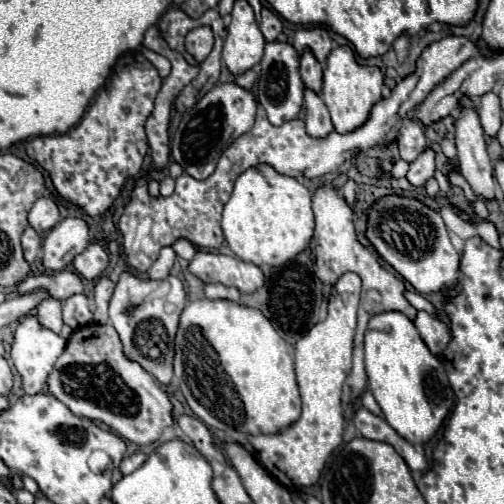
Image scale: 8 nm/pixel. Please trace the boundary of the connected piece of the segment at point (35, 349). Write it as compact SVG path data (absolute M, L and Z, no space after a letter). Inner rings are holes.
M28 315L28 317L24 317L20 321L20 325L18 325L16 333L14 333L10 355L14 359L16 371L22 377L22 389L26 389L28 395L38 395L38 393L44 391L46 379L50 377L50 371L54 369L54 363L56 363L58 355L62 355L64 349L66 349L66 339L62 339L54 331L42 329L34 315Z

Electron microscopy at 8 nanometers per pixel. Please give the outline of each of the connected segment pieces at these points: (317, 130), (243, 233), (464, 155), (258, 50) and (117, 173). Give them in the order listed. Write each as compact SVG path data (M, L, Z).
M306 89L304 95L304 105L306 105L306 131L310 137L326 137L330 131L334 131L334 125L330 121L330 113L326 111L326 105L322 99Z
M258 165L242 173L230 201L224 205L222 231L236 257L254 265L280 267L302 253L314 235L312 193L294 177L276 173L268 165Z
M462 99L462 117L456 121L458 171L482 199L494 199L494 165L486 151L484 129L470 99Z
M236 1L232 9L232 23L228 39L224 41L222 59L232 75L242 75L260 63L264 55L264 35L254 19L248 1Z
M138 51L124 53L114 65L106 91L98 93L96 101L86 111L82 121L64 135L34 137L32 141L26 143L28 157L32 157L44 171L48 171L52 185L62 199L80 207L90 217L106 213L108 207L114 203L114 199L124 189L124 183L142 169L144 157L148 153L148 139L146 139L144 123L150 117L150 111L154 111L154 99L156 99L160 87L162 87L162 79L160 79L158 71L152 67L152 63L142 53L138 53Z

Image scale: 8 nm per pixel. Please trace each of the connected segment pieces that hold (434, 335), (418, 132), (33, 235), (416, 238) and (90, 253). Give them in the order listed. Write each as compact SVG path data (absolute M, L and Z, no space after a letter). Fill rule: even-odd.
M420 311L414 319L414 325L416 329L420 331L424 343L428 345L428 349L434 353L434 355L440 355L448 343L452 341L452 333L450 333L450 325L432 317L430 313L426 311Z
M402 119L400 127L398 127L398 151L400 157L408 163L412 163L414 159L418 159L418 155L422 155L422 151L426 151L428 143L424 137L424 129L420 123L410 121L410 119Z
M26 227L26 231L22 233L22 247L24 247L24 259L28 263L32 263L38 257L40 245L42 245L40 235L32 227Z
M384 197L378 199L368 211L366 237L376 251L422 295L454 289L458 283L460 253L454 249L448 237L448 229L440 213L428 209L416 199Z
M90 243L80 255L74 257L72 265L74 269L78 271L78 275L82 275L84 279L98 279L98 275L102 275L106 271L110 263L110 257L108 257L108 251L98 245L98 243Z

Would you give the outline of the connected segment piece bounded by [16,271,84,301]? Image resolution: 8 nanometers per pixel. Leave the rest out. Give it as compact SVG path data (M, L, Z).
M60 271L54 273L50 277L46 275L36 275L36 277L26 277L16 291L18 293L30 293L34 289L48 289L50 295L54 295L54 299L58 301L66 301L70 295L78 295L83 293L84 285L78 275L70 273L70 271Z

